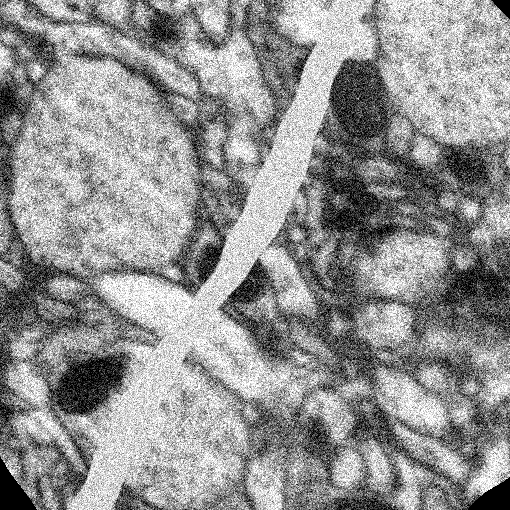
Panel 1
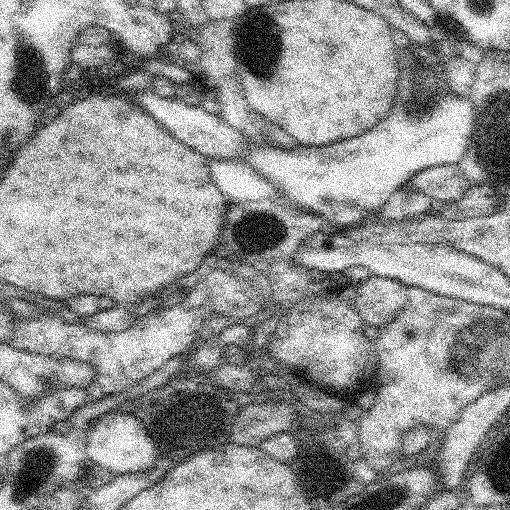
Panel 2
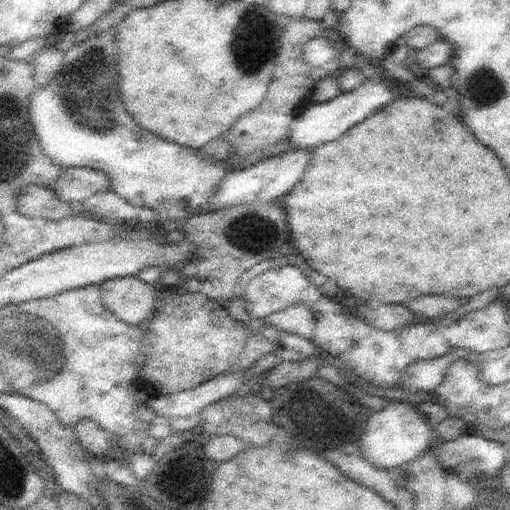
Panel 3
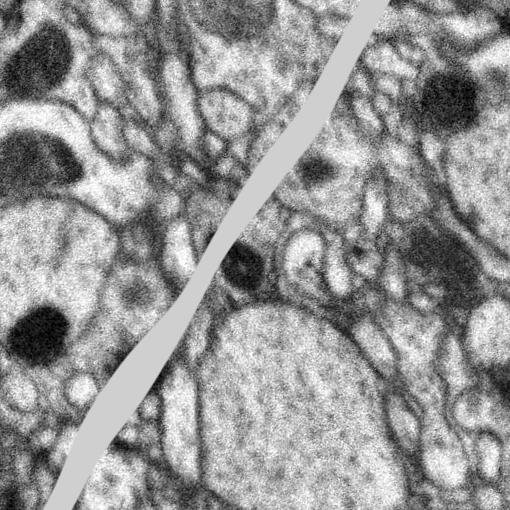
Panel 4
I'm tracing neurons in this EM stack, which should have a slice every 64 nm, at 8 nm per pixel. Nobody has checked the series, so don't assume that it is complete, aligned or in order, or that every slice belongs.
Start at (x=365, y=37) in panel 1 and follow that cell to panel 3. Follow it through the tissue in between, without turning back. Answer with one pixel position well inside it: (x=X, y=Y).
(x=392, y=438)

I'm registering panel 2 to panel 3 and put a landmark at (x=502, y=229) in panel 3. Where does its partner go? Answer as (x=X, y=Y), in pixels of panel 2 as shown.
(x=7, y=229)

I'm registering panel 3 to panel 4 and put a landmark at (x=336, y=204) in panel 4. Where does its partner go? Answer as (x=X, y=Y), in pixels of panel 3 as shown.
(x=229, y=341)

